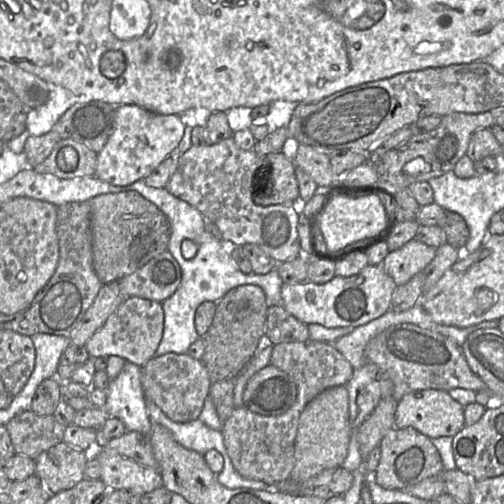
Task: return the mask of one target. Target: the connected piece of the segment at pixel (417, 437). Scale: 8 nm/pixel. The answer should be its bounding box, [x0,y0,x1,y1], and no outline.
[372,428,444,491]

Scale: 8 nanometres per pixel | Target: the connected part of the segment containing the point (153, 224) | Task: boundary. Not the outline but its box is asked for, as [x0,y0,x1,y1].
[90,191,171,284]

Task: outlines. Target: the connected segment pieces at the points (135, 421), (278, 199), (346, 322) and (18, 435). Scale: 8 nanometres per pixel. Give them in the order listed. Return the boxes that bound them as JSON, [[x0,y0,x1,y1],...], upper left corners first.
[[104,361,152,436],[254,151,299,206],[281,265,397,328],[5,410,66,459]]

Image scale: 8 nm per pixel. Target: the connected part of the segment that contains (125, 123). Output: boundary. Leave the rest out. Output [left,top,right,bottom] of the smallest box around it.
[95,105,186,186]

